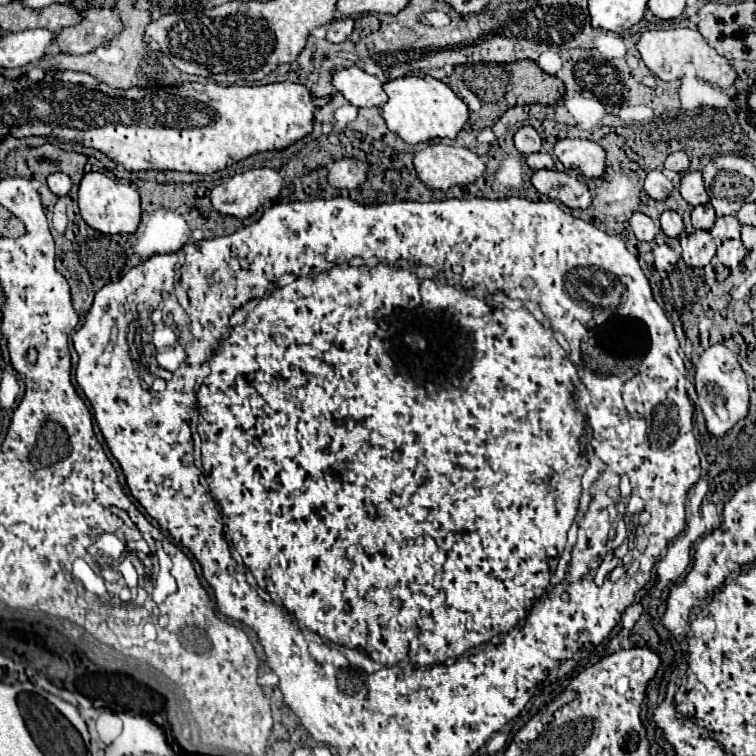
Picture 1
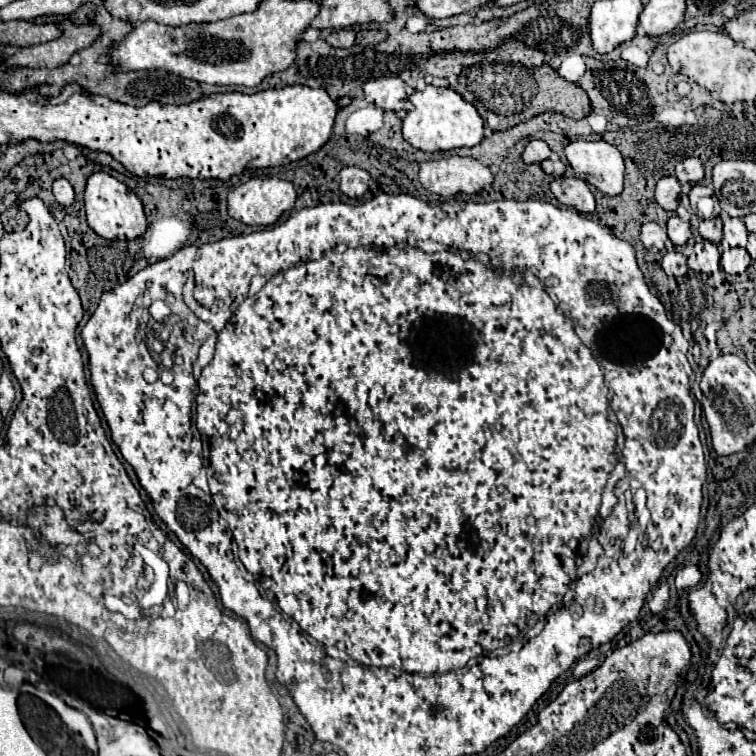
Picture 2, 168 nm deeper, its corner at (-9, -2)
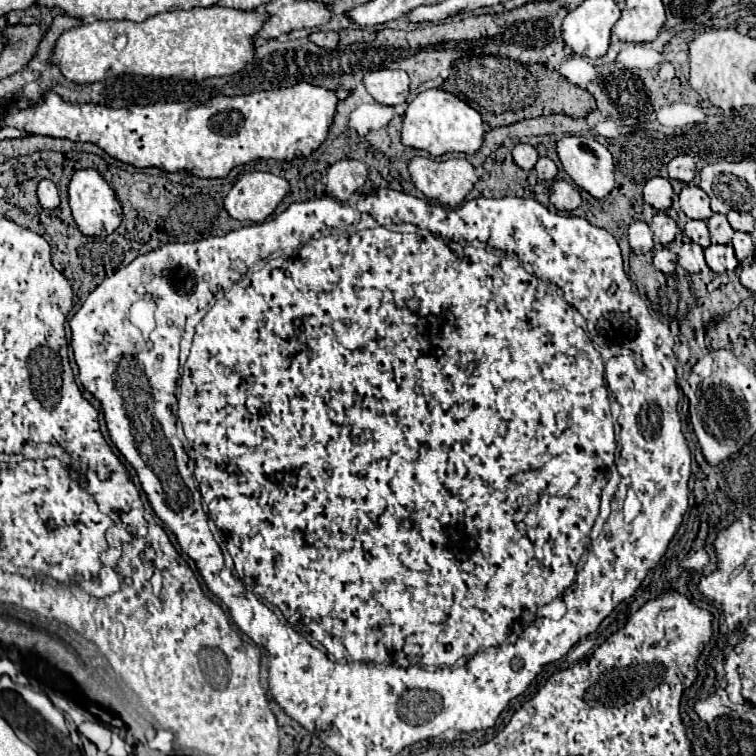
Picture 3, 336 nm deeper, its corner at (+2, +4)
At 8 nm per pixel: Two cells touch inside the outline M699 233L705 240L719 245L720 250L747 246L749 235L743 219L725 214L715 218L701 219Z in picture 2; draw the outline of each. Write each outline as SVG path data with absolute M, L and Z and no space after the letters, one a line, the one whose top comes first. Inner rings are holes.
M721 215L723 220L723 236L720 242L720 250L735 248L735 246L747 246L748 229L743 219Z
M721 215L715 218L701 219L699 233L705 240L710 240L716 245L720 245L723 236L723 220Z

